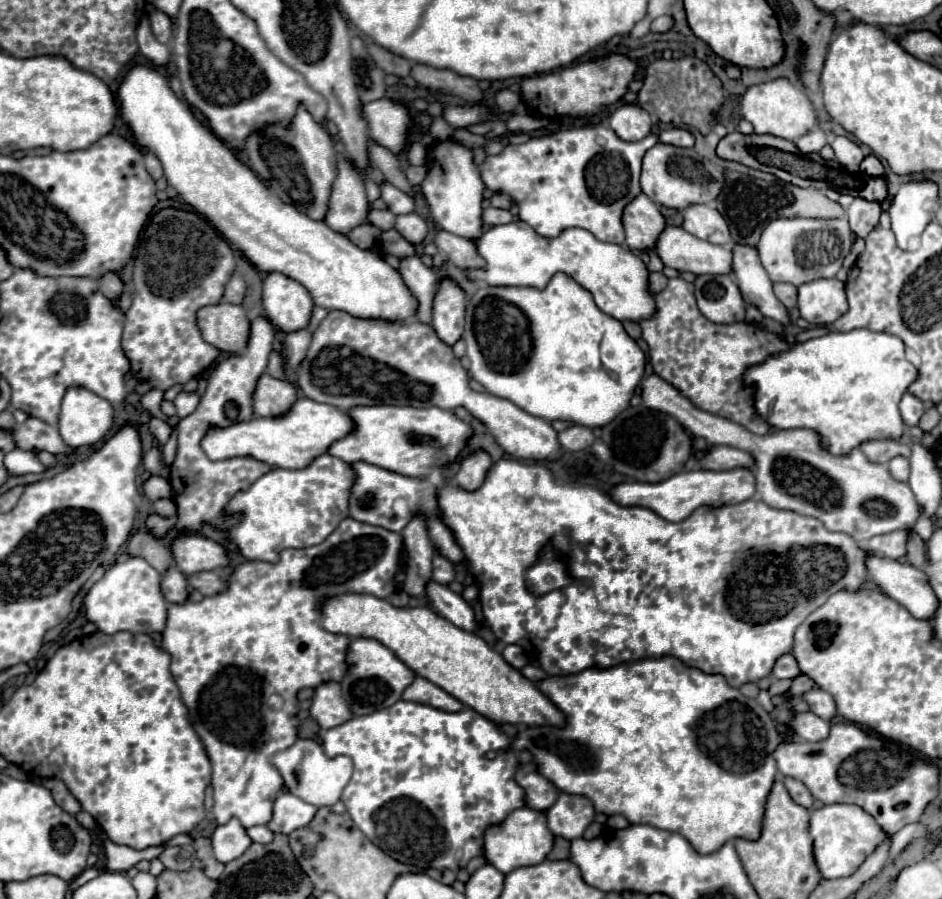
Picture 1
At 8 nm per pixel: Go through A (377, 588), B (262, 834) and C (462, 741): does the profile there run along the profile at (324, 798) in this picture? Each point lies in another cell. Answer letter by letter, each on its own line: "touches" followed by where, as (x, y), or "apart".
A: touches (276, 767)
B: apart
C: touches (339, 755)

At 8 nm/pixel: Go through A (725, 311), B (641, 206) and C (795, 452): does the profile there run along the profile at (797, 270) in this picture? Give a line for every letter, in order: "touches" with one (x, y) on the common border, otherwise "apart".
A: apart
B: apart
C: apart

